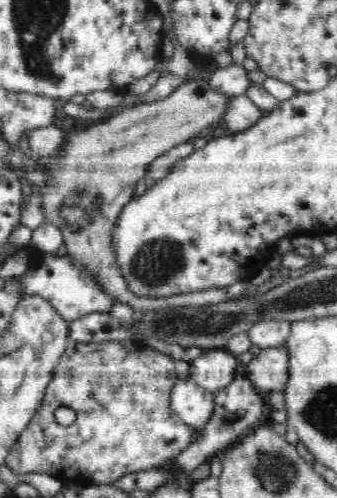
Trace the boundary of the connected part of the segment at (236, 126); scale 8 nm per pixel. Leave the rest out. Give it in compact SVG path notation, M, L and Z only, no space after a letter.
M246 94L232 96L228 100L222 121L232 133L245 131L261 118L261 110Z

